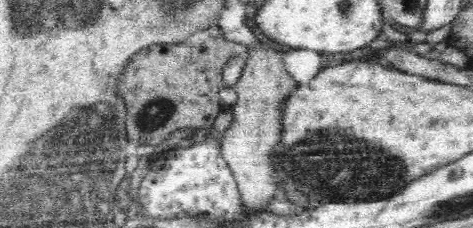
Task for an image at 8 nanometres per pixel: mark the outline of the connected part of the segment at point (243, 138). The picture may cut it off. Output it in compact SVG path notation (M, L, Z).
M259 39L259 45L248 47L246 62L244 65L241 79L233 85L233 89L238 93L237 102L233 105L234 121L231 123L226 132L225 140L222 142L222 151L225 161L229 164L233 172L237 187L240 193L240 201L247 209L253 211L269 212L269 200L281 195L277 187L277 181L272 180L272 165L270 165L270 155L273 147L279 143L281 135L280 121L281 109L285 99L289 97L289 92L297 87L298 82L294 80L293 74L288 71L285 66L285 58L283 52L275 51L271 45L267 45L265 41Z

